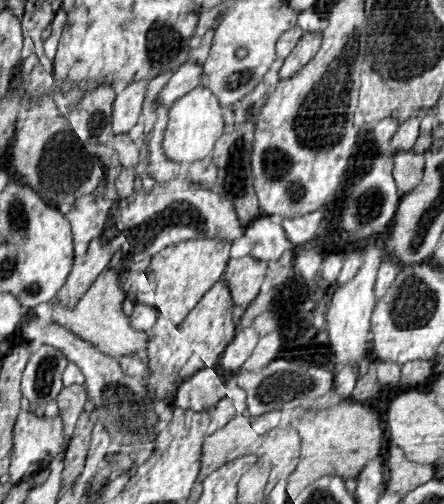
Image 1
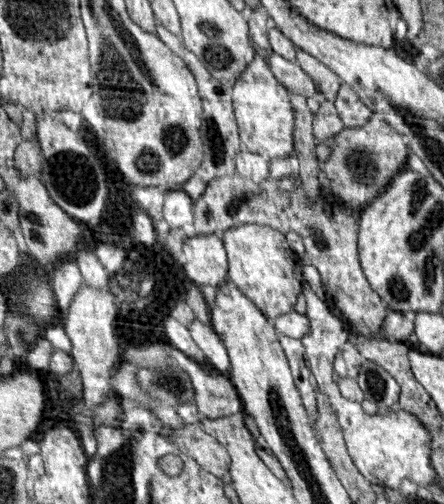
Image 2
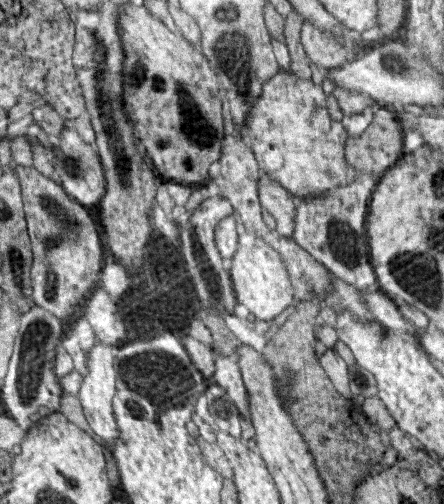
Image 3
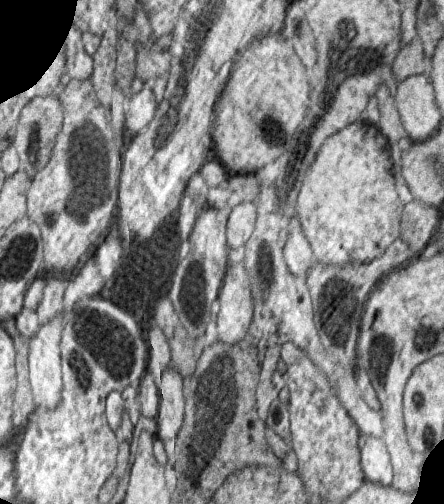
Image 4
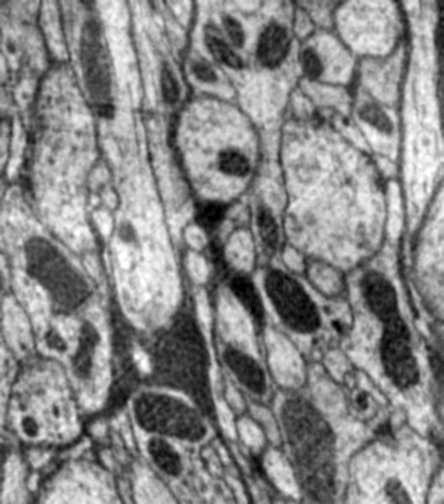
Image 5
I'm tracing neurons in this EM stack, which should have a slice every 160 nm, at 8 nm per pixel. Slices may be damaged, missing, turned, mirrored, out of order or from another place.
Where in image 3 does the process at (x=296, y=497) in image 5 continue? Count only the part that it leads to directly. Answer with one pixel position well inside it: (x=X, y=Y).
(x=228, y=375)

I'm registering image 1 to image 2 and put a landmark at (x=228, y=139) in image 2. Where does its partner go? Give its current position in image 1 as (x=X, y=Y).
(x=215, y=162)

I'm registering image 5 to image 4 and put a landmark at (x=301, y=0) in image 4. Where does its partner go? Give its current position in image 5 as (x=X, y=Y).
(x=176, y=36)

